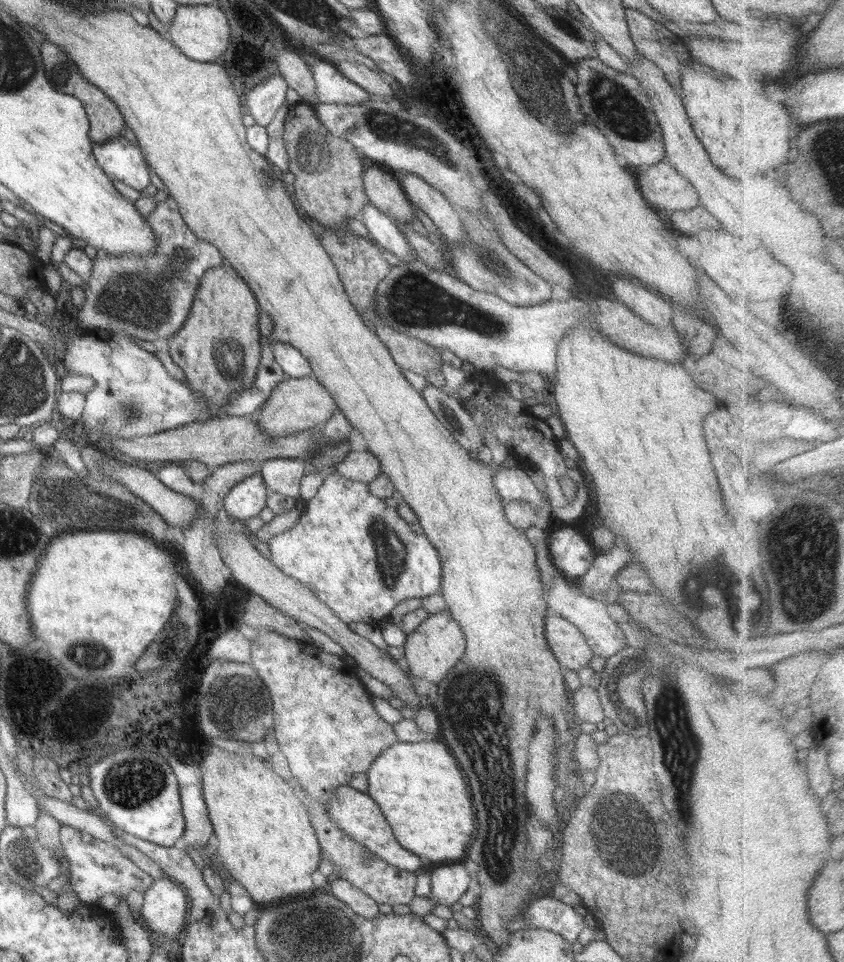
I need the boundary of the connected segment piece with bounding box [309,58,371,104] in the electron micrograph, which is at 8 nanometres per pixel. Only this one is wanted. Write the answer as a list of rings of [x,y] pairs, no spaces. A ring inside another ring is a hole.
[[[309,60],[316,82],[316,100],[324,104],[356,104],[370,99],[370,94],[355,82],[348,80],[330,60]]]

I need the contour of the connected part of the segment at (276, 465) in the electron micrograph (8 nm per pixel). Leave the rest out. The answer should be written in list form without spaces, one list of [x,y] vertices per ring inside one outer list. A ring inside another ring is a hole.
[[[302,458],[265,460],[259,472],[270,492],[278,492],[286,497],[298,499],[300,481],[306,474]]]

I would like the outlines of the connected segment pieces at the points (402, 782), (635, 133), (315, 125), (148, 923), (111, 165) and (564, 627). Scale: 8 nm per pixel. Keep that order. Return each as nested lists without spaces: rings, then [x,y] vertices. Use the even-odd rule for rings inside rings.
[[[438,740],[432,741],[422,741],[422,742],[395,742],[387,748],[386,751],[382,752],[380,756],[376,757],[376,760],[372,762],[372,766],[367,770],[366,776],[368,777],[368,788],[366,788],[366,793],[368,796],[372,797],[372,800],[378,803],[378,806],[382,808],[382,812],[384,812],[384,816],[386,816],[386,820],[390,822],[390,826],[392,826],[392,832],[394,832],[394,836],[396,836],[396,841],[404,846],[405,850],[410,850],[416,856],[422,856],[422,858],[427,858],[430,862],[461,862],[462,859],[466,858],[467,849],[472,844],[472,838],[474,838],[474,832],[476,832],[476,814],[474,812],[470,812],[470,806],[472,806],[472,798],[468,796],[468,782],[464,780],[464,772],[460,770],[460,766],[458,766],[458,762],[456,762],[456,758],[448,752],[448,746],[446,744],[442,744],[442,742],[438,742]]]
[[[597,56],[571,63],[577,74],[575,92],[580,97],[582,111],[608,139],[617,154],[624,156],[629,166],[644,168],[660,163],[666,156],[662,127],[653,111],[650,99],[640,81],[630,73],[618,72]]]
[[[296,102],[288,109],[284,121],[284,142],[288,159],[290,159],[288,168],[295,176],[292,184],[295,198],[306,216],[310,216],[315,224],[330,228],[348,228],[348,218],[362,217],[362,207],[369,201],[362,182],[362,173],[364,172],[362,160],[353,143],[341,139],[339,136],[334,136],[328,131],[315,115],[315,109],[304,102]]]
[[[157,878],[148,886],[143,894],[144,906],[138,915],[140,922],[153,934],[164,935],[166,940],[178,939],[187,924],[188,900],[184,890],[173,880]]]
[[[124,134],[104,144],[94,143],[92,153],[110,179],[122,180],[136,190],[144,190],[152,183],[150,166],[139,144],[132,144]]]
[[[549,613],[544,620],[544,635],[554,657],[565,669],[578,672],[589,666],[595,655],[578,627],[556,614]]]

